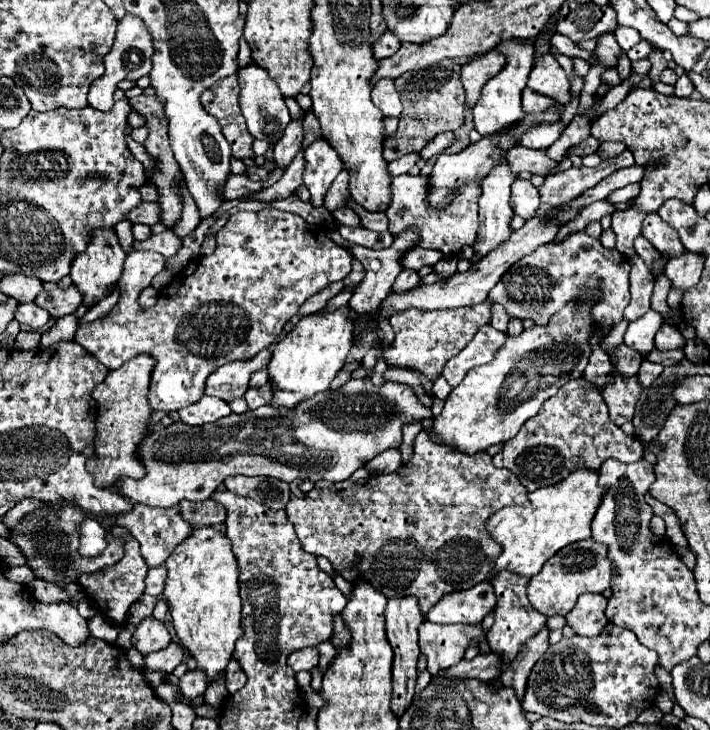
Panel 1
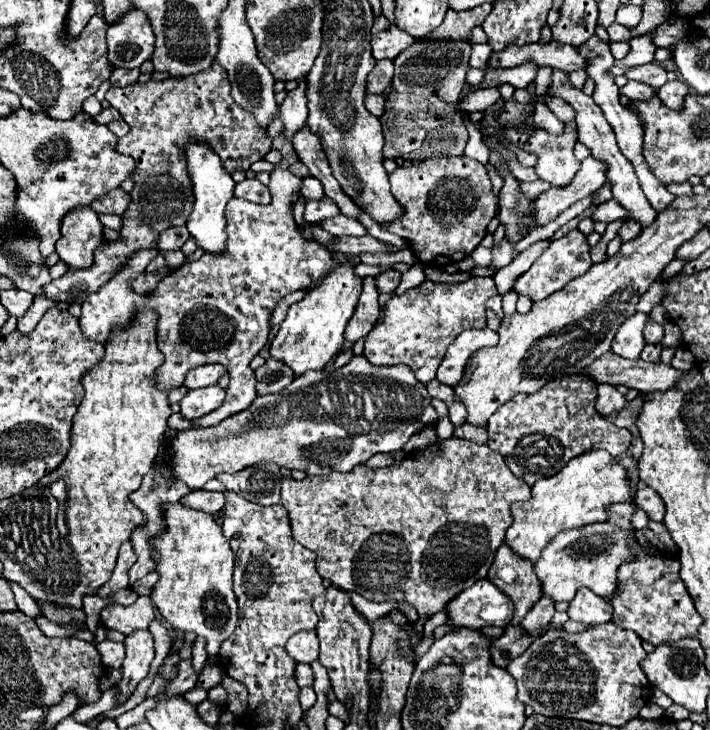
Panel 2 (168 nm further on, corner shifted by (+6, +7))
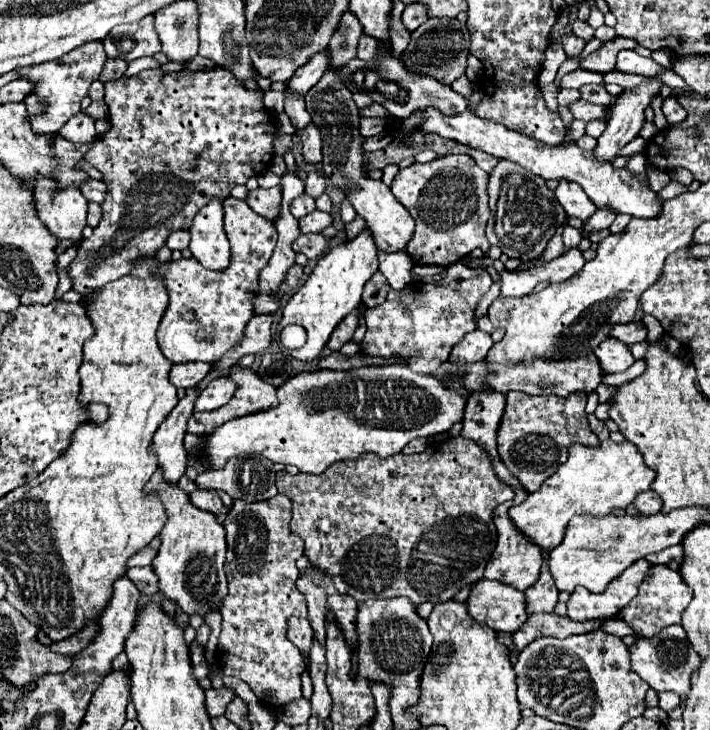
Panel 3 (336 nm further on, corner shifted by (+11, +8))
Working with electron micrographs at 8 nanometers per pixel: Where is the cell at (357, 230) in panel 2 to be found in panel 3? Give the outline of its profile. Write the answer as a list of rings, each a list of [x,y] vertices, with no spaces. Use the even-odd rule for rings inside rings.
[[[314,211],[312,215],[306,215],[304,219],[300,219],[302,233],[320,233],[322,229],[326,229],[330,225],[332,225],[332,217],[322,211]]]

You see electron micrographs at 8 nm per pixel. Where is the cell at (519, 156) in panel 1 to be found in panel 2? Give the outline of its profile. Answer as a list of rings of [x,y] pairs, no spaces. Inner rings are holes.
[[[575,120],[565,122],[565,132],[561,136],[552,136],[537,128],[524,143],[527,152],[539,156],[535,172],[539,178],[549,180],[553,186],[569,186],[581,162],[573,156],[573,146],[577,142],[577,124]]]

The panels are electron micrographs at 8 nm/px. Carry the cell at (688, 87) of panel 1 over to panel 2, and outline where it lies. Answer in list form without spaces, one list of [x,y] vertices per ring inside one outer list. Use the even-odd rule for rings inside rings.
[[[673,80],[673,82],[667,82],[661,90],[659,90],[659,98],[661,102],[671,108],[671,110],[681,110],[683,108],[683,100],[685,96],[689,94],[689,86],[681,80]]]

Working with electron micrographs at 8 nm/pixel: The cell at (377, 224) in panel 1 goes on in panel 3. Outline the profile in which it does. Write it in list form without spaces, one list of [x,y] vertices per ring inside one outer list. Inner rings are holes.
[[[286,93],[286,101],[284,101],[284,113],[290,117],[296,135],[300,135],[300,131],[304,131],[310,123],[310,115],[304,107],[304,99],[296,99],[296,95],[288,95]]]

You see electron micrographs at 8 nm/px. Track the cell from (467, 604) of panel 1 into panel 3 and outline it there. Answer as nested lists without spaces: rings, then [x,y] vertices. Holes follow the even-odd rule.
[[[480,579],[474,583],[472,593],[466,601],[468,615],[478,623],[484,623],[494,631],[516,631],[528,613],[524,611],[524,593],[504,585],[500,581]]]

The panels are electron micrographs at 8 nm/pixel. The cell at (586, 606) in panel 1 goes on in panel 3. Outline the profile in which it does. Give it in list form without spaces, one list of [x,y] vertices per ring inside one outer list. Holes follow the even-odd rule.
[[[638,559],[616,583],[610,583],[604,593],[590,593],[586,587],[576,587],[568,599],[568,617],[572,621],[590,621],[590,619],[608,619],[618,615],[620,607],[626,607],[636,597],[636,587],[644,579],[650,563]]]

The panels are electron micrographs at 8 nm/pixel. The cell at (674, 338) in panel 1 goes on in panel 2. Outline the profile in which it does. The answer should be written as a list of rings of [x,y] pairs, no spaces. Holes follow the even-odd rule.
[[[649,318],[647,324],[645,324],[645,328],[643,328],[643,338],[645,338],[647,342],[659,342],[659,340],[663,338],[663,326]]]

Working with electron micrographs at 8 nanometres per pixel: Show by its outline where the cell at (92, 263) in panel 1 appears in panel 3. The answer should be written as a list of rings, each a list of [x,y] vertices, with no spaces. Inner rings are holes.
[[[40,177],[36,185],[36,209],[48,231],[58,237],[58,241],[72,241],[78,245],[82,241],[82,231],[86,227],[88,201],[78,187],[68,187],[56,191],[54,179]]]

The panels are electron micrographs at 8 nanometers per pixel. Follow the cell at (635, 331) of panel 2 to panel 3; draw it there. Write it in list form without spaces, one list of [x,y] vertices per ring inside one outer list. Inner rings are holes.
[[[614,337],[604,339],[600,347],[596,347],[596,357],[600,359],[600,367],[604,367],[604,373],[626,371],[634,363],[634,357],[628,345]]]

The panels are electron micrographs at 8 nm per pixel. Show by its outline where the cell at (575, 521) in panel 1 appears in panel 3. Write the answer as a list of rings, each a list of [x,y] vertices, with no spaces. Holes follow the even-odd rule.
[[[610,439],[602,441],[602,447],[572,445],[568,461],[548,477],[542,487],[526,497],[524,503],[508,509],[508,515],[516,529],[542,551],[554,549],[566,531],[568,521],[574,515],[606,517],[614,509],[626,509],[638,493],[648,491],[654,473],[644,465],[638,447],[630,441],[614,443]]]

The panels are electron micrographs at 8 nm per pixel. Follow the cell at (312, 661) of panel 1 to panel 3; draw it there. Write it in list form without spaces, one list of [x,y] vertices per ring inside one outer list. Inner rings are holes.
[[[290,619],[288,621],[288,639],[300,649],[302,655],[310,655],[314,635],[312,635],[312,627],[310,627],[308,619]]]

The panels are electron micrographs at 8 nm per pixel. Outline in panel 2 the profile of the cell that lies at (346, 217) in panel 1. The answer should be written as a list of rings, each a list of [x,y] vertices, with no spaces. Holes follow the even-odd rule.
[[[321,198],[321,200],[307,200],[305,202],[303,218],[307,224],[315,224],[315,222],[321,222],[321,220],[337,216],[337,214],[339,214],[337,204],[329,198]]]

